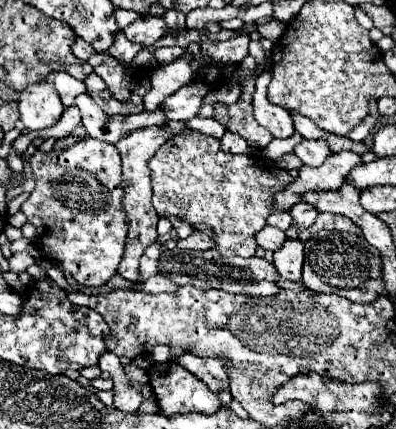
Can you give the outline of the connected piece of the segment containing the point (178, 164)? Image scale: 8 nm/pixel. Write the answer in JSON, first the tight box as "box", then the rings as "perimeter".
{"box":[150,131,286,257],"perimeter":[[[184,131],[168,139],[156,155],[150,159],[150,169],[152,169],[152,205],[160,217],[174,215],[174,217],[184,217],[192,223],[202,223],[208,225],[216,235],[216,251],[222,257],[254,257],[254,251],[258,247],[256,243],[256,233],[266,225],[266,217],[274,211],[270,207],[270,199],[274,193],[282,191],[286,187],[286,173],[282,169],[276,169],[268,163],[266,157],[262,155],[230,155],[220,149],[218,139],[208,137],[200,131]]]}

